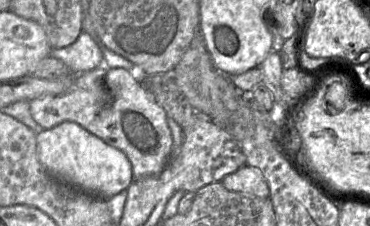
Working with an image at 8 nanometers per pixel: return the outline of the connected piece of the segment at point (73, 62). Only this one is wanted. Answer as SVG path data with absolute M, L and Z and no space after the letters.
M81 32L74 43L66 47L52 49L50 55L64 62L71 73L78 75L98 68L104 61L102 51L92 37Z

